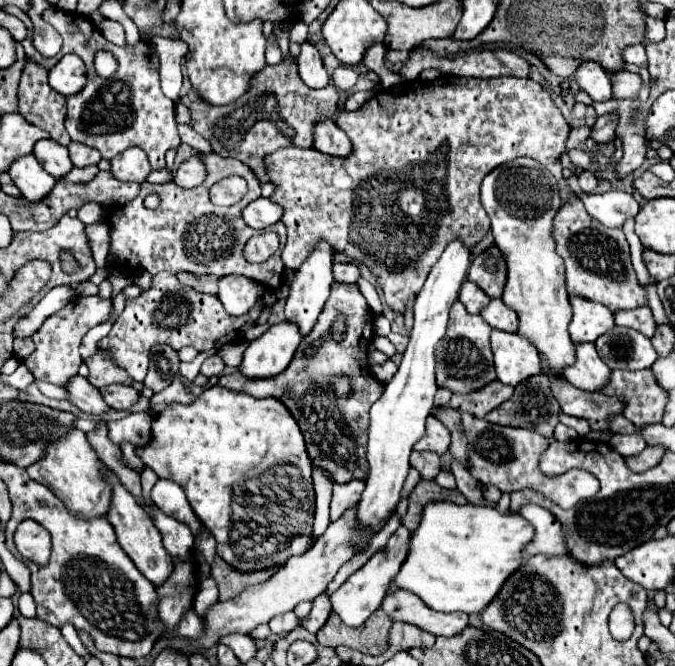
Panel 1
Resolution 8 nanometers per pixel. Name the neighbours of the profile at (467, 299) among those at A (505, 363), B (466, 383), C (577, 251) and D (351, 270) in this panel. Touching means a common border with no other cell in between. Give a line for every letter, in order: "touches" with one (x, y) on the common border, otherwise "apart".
A: apart
B: touches (466, 308)
C: apart
D: apart

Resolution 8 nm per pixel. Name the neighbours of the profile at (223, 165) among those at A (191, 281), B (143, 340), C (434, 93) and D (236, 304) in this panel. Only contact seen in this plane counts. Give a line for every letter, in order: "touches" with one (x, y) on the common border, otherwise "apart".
A: touches (197, 274)
B: touches (165, 271)
C: touches (283, 245)
D: touches (246, 278)

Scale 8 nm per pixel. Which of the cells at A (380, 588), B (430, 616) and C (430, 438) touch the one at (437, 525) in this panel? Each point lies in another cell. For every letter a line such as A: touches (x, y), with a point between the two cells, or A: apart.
A: touches (405, 558)
B: touches (433, 608)
C: apart

